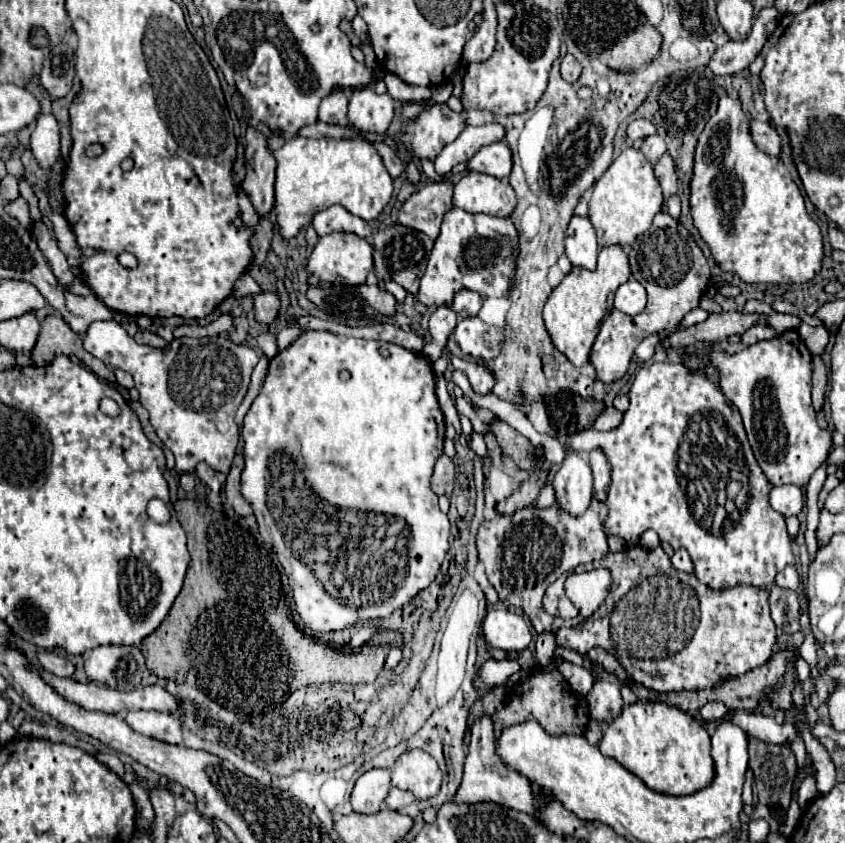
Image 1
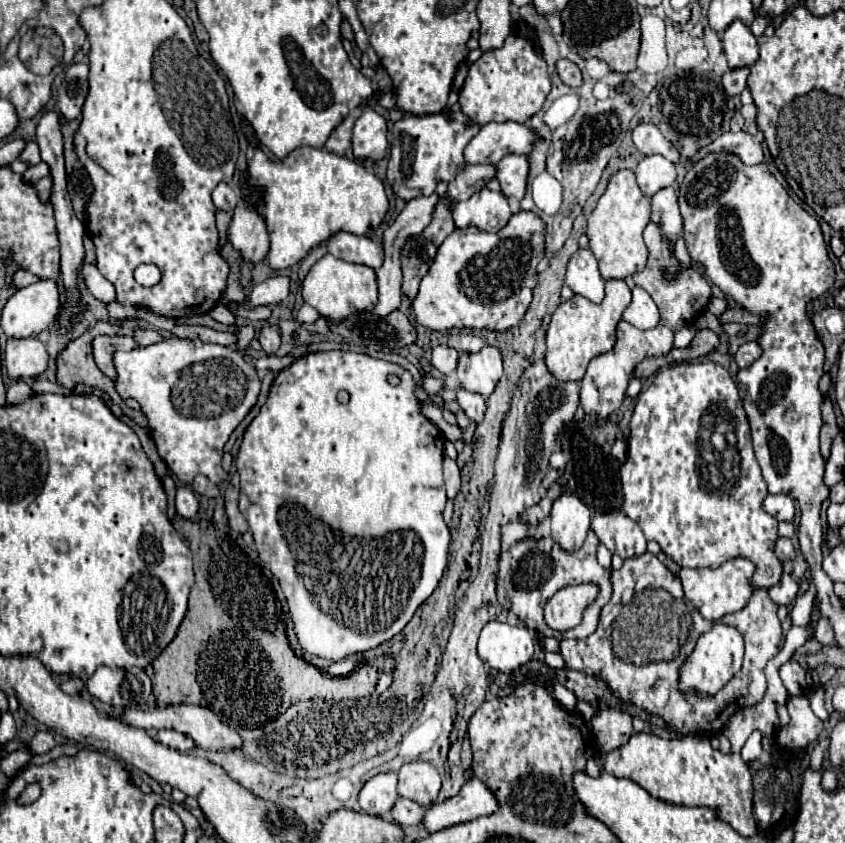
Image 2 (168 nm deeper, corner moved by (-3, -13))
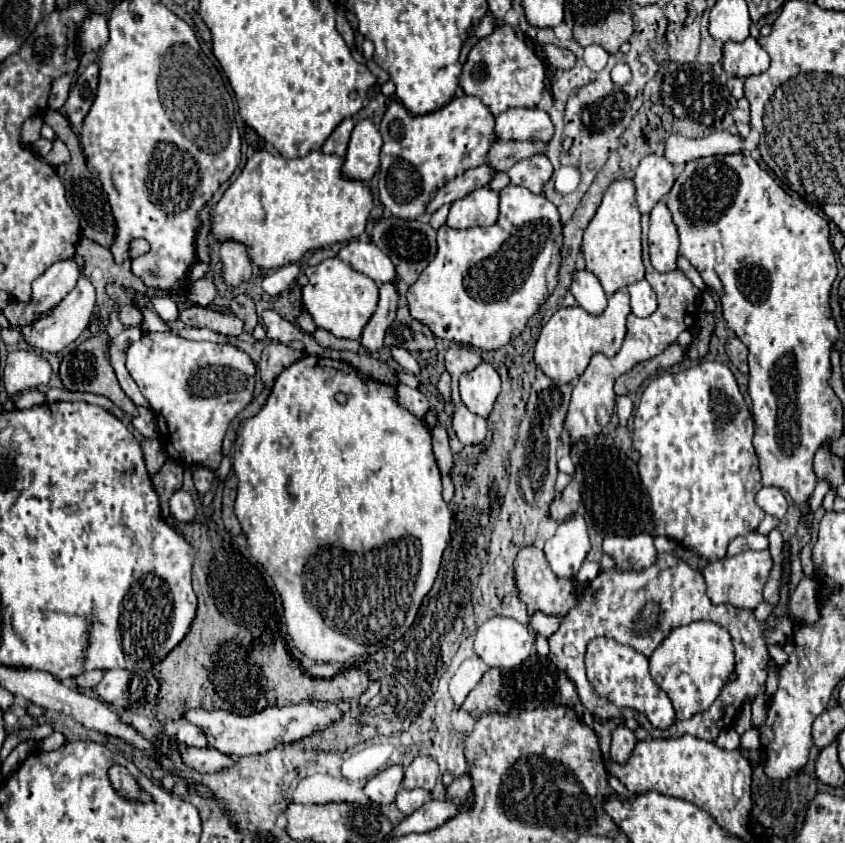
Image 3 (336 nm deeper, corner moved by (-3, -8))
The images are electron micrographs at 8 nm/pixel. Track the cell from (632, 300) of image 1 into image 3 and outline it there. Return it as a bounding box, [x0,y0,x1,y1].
[626,279,658,317]

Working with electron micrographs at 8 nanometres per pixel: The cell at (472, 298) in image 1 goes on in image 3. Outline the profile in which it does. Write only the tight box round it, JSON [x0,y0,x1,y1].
[446,343,482,405]

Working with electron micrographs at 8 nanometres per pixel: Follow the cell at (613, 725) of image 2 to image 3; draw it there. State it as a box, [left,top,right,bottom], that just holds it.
[610,725,636,763]

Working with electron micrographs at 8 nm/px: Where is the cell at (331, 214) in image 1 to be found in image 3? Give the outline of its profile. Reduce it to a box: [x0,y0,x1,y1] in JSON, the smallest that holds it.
[338,239,394,283]

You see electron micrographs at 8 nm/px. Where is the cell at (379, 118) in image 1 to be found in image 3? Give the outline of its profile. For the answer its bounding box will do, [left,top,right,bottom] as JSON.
[344,119,382,181]

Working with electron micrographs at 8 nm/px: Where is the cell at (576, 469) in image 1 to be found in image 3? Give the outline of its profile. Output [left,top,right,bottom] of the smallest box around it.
[544,515,590,577]

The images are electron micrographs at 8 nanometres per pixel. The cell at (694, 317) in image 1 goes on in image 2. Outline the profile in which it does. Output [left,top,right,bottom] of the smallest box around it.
[674,326,696,348]

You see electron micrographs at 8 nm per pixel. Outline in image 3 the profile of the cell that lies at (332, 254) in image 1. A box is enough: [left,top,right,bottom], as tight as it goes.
[302,257,378,339]

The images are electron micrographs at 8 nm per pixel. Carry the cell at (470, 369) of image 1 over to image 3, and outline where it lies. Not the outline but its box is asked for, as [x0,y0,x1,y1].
[452,405,486,445]

